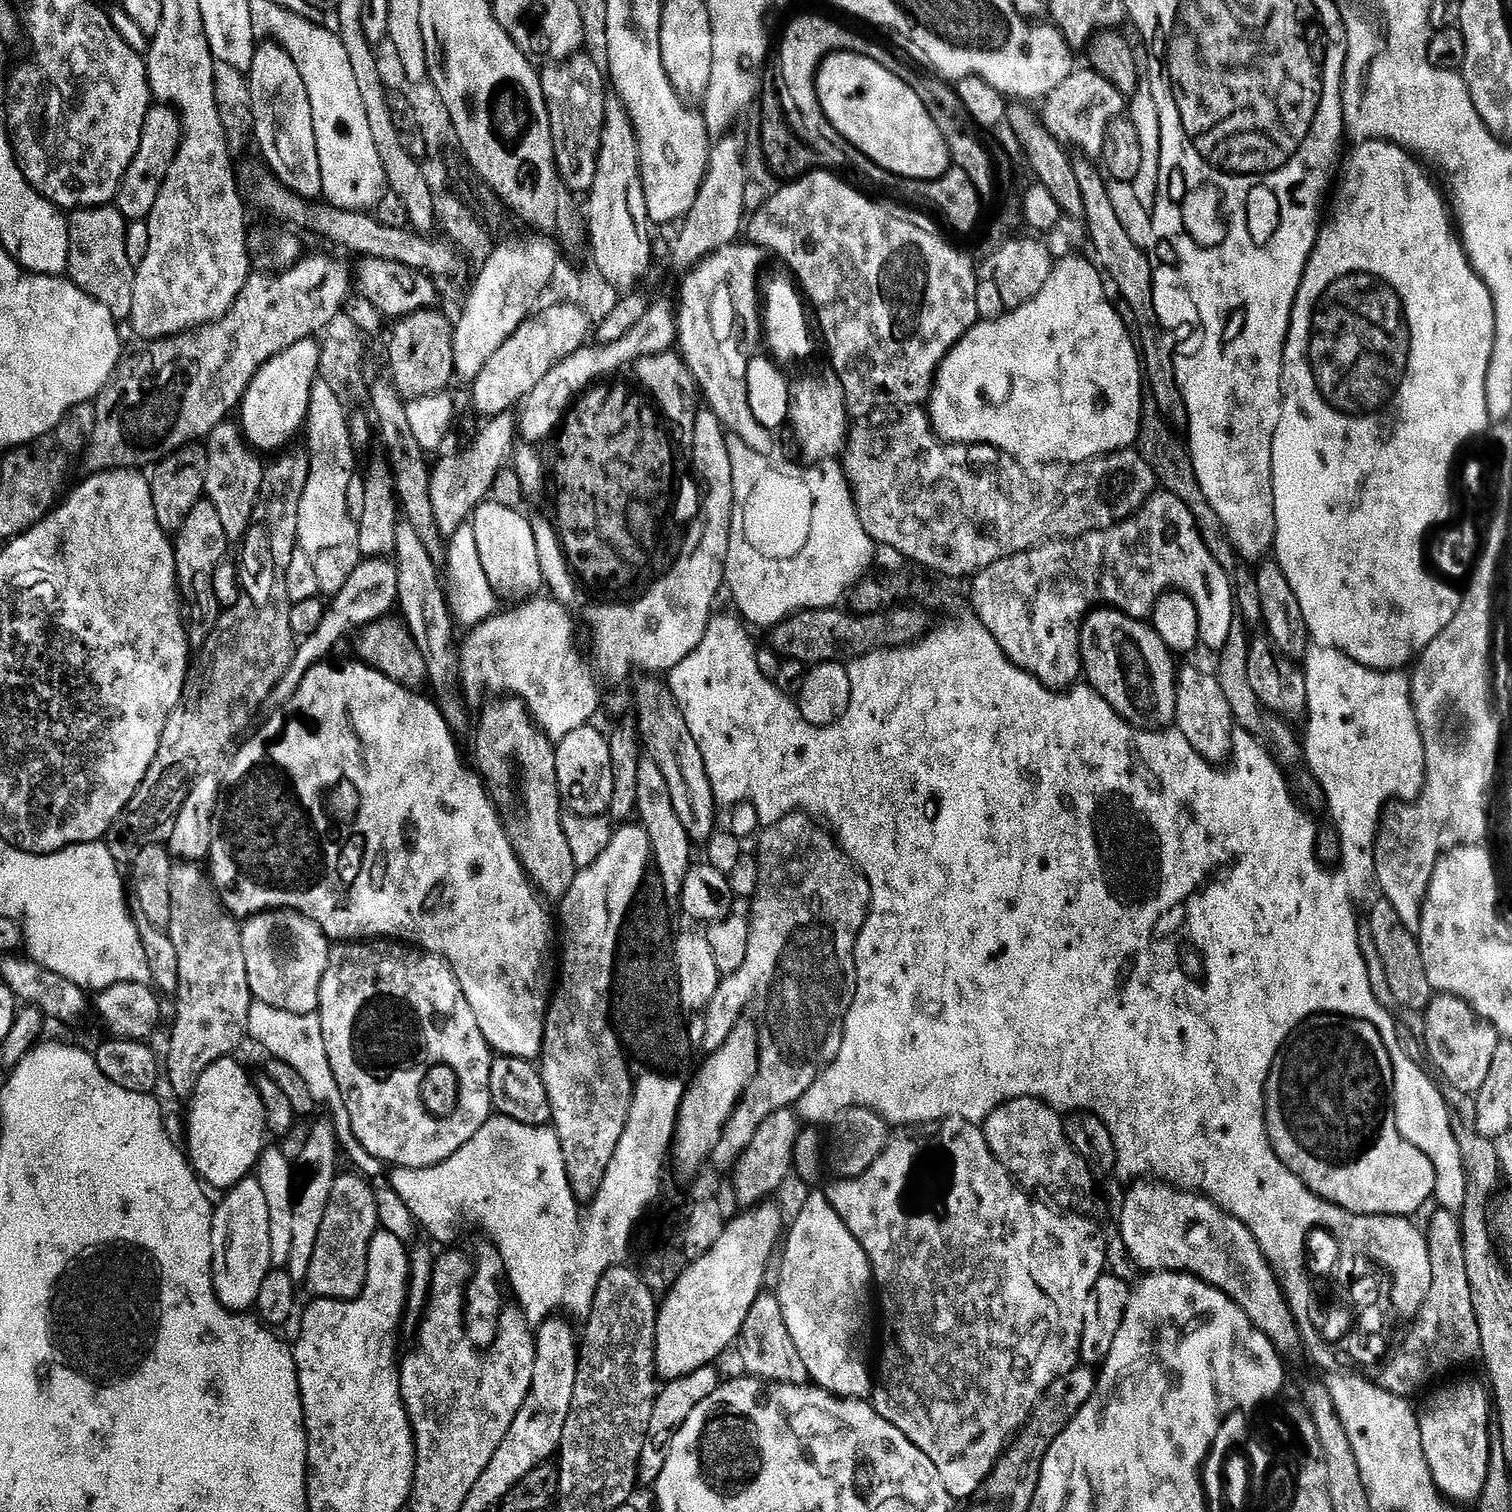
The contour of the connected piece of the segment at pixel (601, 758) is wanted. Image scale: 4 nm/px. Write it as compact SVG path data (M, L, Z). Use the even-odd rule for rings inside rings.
M587 726L570 733L556 748L556 773L560 787L561 805L571 815L603 817L609 811L611 798L614 797L614 775L611 769L611 748L609 737L599 732L595 726Z

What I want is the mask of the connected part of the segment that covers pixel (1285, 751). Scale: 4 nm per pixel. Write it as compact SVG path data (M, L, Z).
M1239 613L1234 616L1234 622L1231 623L1230 637L1227 638L1226 646L1221 649L1218 659L1218 670L1216 677L1219 685L1222 686L1222 692L1226 695L1226 702L1231 708L1232 719L1235 725L1244 731L1263 749L1276 760L1281 766L1288 766L1288 763L1294 762L1303 755L1303 743L1298 739L1298 734L1287 725L1289 724L1283 717L1269 711L1262 704L1254 689L1251 687L1249 676L1249 650L1251 648L1250 632L1244 625L1244 620Z

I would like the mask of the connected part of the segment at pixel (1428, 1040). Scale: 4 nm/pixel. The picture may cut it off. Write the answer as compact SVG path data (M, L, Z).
M1437 995L1423 1013L1422 1039L1427 1059L1445 1077L1447 1084L1469 1094L1479 1094L1492 1075L1495 1051L1502 1037L1471 1006L1456 996Z

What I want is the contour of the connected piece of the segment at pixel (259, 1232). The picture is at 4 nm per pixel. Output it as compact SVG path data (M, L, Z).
M259 1179L243 1180L229 1189L225 1196L228 1197L215 1205L212 1214L212 1285L225 1312L244 1314L255 1309L258 1290L262 1290L262 1282L266 1282L274 1268L270 1254L270 1212Z

